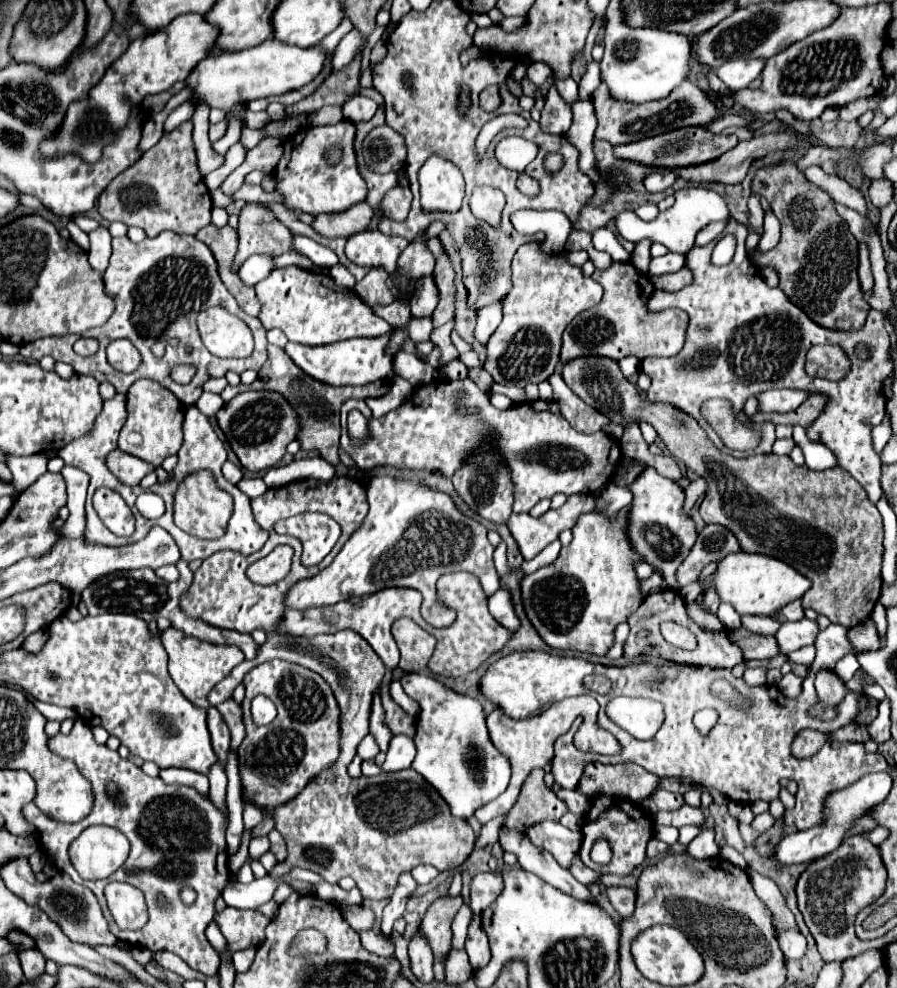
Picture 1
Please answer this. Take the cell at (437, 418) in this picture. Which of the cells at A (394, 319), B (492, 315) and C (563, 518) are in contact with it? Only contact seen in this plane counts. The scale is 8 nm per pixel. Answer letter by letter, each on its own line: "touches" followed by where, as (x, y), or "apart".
A: apart
B: apart
C: touches (581, 492)

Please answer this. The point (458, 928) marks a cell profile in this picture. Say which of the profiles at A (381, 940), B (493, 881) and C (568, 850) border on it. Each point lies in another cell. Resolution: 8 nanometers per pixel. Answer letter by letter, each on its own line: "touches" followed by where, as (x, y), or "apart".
A: apart
B: touches (471, 909)
C: apart

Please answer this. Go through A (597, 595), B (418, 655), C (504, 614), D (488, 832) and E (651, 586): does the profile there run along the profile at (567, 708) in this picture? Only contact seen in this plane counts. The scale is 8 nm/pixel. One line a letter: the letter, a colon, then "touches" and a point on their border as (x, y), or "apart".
A: apart
B: apart
C: apart
D: touches (494, 817)
E: apart

